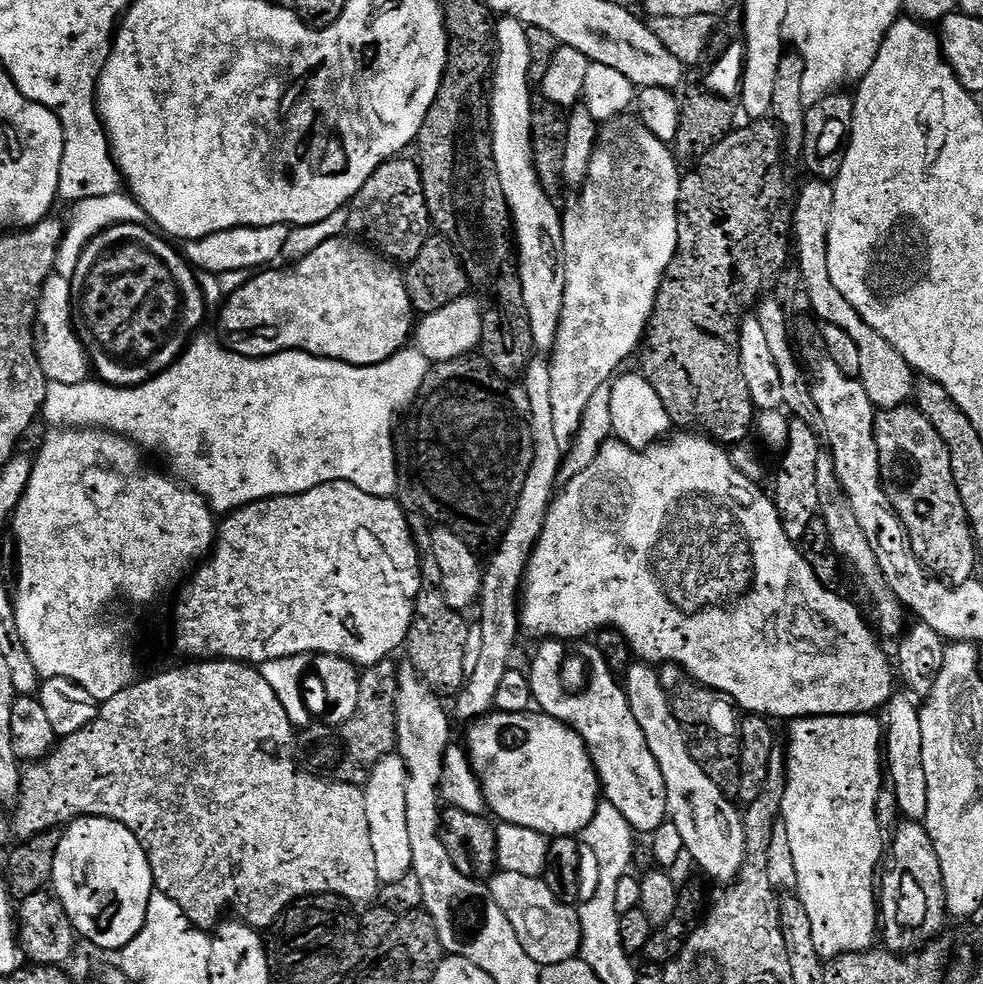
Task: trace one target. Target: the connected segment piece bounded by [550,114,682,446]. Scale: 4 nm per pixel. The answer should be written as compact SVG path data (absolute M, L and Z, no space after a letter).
M624 114L617 119L607 121L599 133L599 141L593 150L593 158L589 164L589 174L585 178L583 187L579 189L580 201L576 204L576 212L563 217L564 222L564 261L566 262L566 294L562 306L562 318L558 326L558 338L556 347L550 353L550 399L554 409L554 434L562 446L571 445L575 440L582 416L586 414L586 406L590 398L598 394L598 390L605 387L621 371L619 369L632 356L632 351L641 347L648 330L648 319L652 317L656 295L660 289L662 278L670 266L670 262L676 256L678 246L678 222L680 221L680 181L682 179L681 165L678 163L675 151L669 145L663 144L650 130L641 124L639 119Z

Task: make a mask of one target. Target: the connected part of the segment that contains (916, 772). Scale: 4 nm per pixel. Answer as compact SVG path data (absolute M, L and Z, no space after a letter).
M903 694L893 695L892 699L886 705L886 713L888 712L888 724L886 720L886 731L884 734L884 742L882 745L883 751L886 753L886 776L892 779L892 792L896 795L896 804L900 807L900 812L904 815L903 819L908 822L922 822L926 818L926 769L922 766L922 722L920 721L920 708L917 701L911 695Z

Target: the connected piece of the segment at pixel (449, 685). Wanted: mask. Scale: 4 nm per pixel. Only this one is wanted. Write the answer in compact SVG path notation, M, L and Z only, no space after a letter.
M438 590L421 591L415 599L415 612L408 628L406 649L408 648L408 654L413 660L411 663L420 673L420 679L426 681L429 688L437 694L456 694L464 686L466 675L463 666L470 624L460 616L463 615L450 607Z

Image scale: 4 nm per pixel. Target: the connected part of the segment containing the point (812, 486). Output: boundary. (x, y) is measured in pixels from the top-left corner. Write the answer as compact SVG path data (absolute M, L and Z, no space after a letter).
M793 419L789 426L789 442L782 452L784 461L780 464L774 499L776 508L780 512L783 529L794 542L803 541L807 526L819 515L817 467L821 451L822 440L818 432L806 422Z

